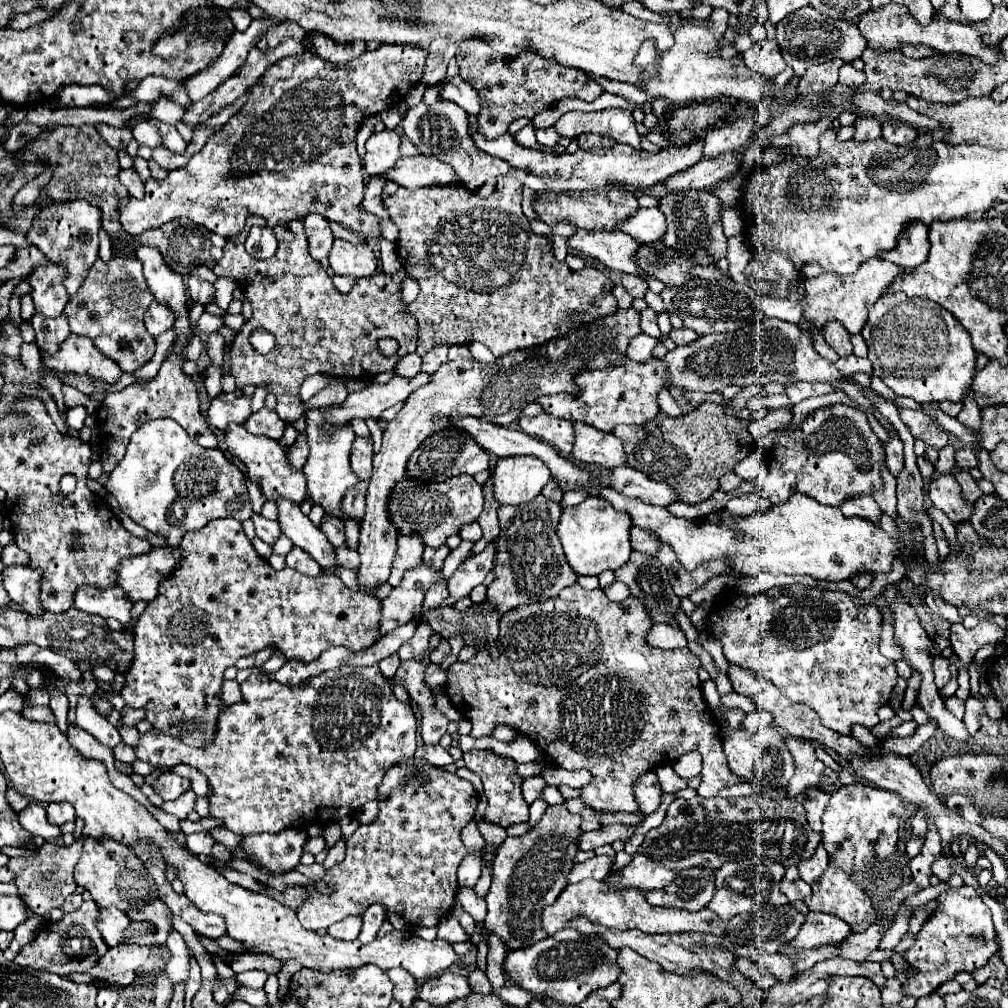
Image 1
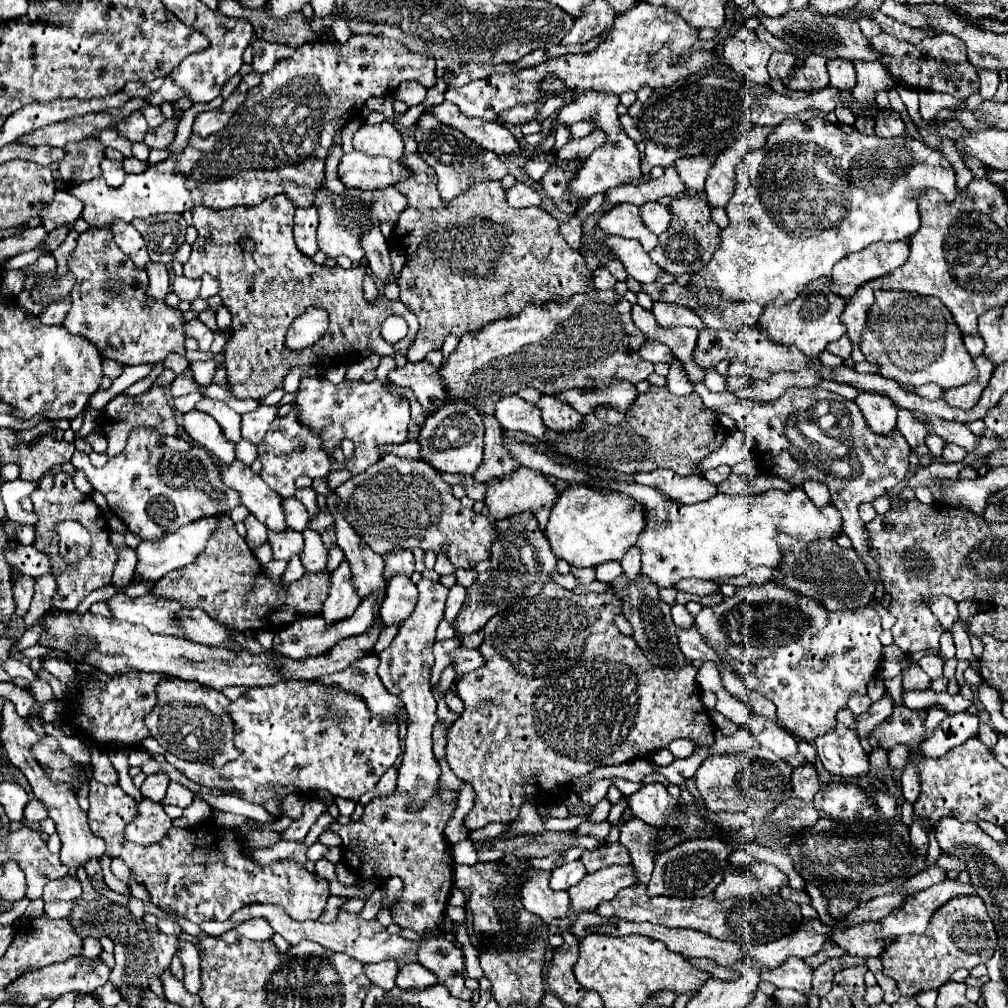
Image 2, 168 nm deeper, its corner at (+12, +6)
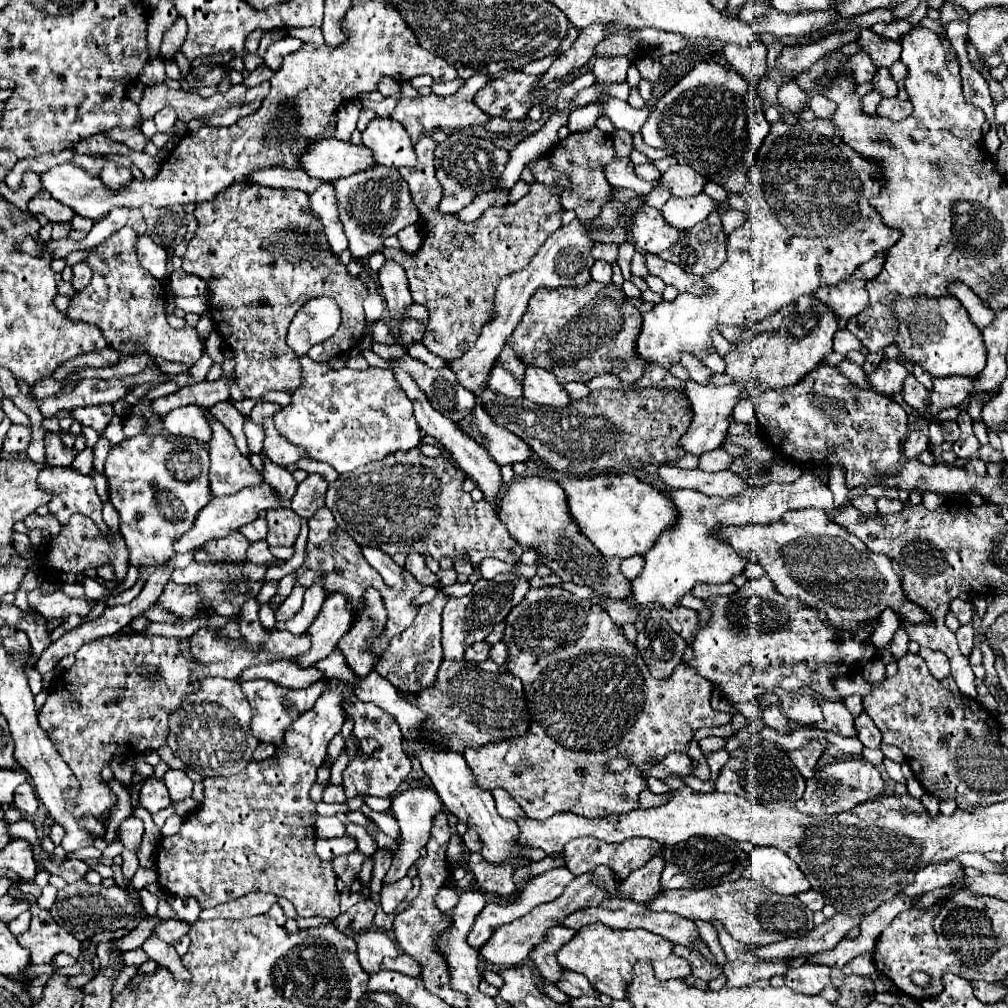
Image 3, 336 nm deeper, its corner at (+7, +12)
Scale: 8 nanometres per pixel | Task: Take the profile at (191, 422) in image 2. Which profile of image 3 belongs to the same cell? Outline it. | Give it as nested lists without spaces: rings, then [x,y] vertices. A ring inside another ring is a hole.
[[[199,406],[175,408],[163,416],[163,426],[173,436],[207,442],[211,440],[211,426],[207,426],[207,420],[203,418],[203,410],[205,408]]]

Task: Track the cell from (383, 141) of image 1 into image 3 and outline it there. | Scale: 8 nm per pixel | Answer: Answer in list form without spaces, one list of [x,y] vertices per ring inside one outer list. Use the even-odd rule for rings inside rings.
[[[373,118],[363,130],[363,144],[375,154],[375,162],[387,168],[415,166],[415,150],[407,130],[393,118]]]

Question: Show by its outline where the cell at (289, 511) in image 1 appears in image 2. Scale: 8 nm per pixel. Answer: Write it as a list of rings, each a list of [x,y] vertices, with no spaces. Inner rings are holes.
[[[240,460],[234,464],[222,466],[222,480],[226,486],[234,488],[242,496],[242,504],[272,532],[288,530],[282,496],[278,496],[268,484],[262,482],[258,474],[254,474]]]

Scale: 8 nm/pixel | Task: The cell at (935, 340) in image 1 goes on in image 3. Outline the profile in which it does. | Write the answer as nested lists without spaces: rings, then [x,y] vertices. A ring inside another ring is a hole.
[[[953,296],[941,298],[897,298],[895,316],[899,334],[895,344],[901,348],[901,358],[919,362],[931,376],[969,376],[975,378],[985,368],[987,350],[981,330],[971,322],[965,306]]]

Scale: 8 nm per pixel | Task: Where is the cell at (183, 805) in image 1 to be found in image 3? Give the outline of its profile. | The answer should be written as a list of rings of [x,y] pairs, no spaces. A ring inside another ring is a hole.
[[[167,770],[163,782],[165,782],[165,786],[167,786],[169,796],[171,796],[173,802],[179,802],[179,800],[185,800],[185,798],[191,796],[193,782],[191,782],[191,778],[189,778],[185,772]]]

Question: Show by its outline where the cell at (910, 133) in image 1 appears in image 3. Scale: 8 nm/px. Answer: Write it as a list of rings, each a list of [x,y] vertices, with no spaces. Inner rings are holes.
[[[883,98],[881,104],[879,104],[879,108],[877,108],[877,114],[879,116],[891,118],[891,120],[903,120],[911,112],[913,112],[913,104],[909,100],[903,102],[899,98]]]

